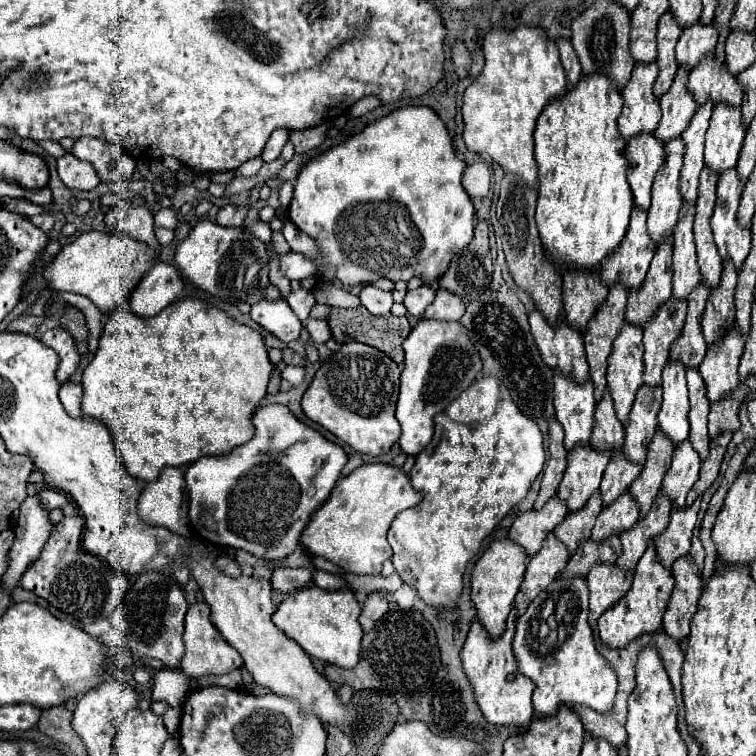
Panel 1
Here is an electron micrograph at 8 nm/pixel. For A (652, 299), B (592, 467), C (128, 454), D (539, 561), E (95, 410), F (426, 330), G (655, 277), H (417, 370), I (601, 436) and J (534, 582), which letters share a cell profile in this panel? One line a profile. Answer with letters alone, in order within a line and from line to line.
A G
B
C E
D J
F H
I

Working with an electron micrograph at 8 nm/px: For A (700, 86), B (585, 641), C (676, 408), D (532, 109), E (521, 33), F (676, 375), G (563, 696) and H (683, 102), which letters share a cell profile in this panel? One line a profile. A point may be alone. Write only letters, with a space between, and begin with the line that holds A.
A
B G
C F
D E
H

